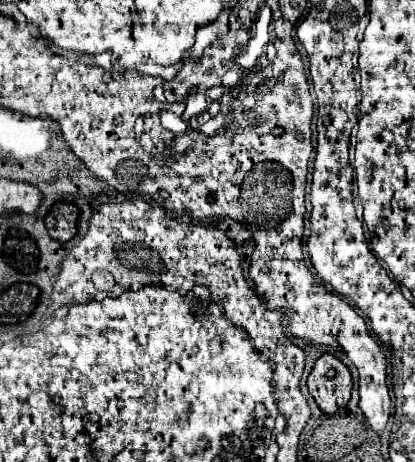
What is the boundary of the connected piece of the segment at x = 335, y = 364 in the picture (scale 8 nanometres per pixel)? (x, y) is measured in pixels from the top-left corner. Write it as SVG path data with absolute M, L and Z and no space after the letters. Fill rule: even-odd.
M323 354L307 378L309 392L325 414L335 414L347 406L351 396L351 372L332 354ZM335 368L335 378L327 378L327 372Z

